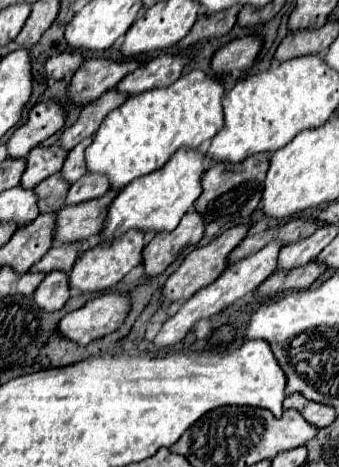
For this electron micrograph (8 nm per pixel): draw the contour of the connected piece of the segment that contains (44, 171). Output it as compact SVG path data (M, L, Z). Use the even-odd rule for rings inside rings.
M61 144L53 146L35 146L27 156L27 170L21 178L23 188L35 188L41 180L61 170L67 158L67 150Z

